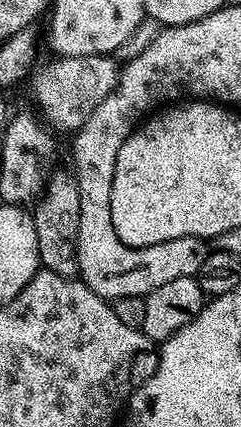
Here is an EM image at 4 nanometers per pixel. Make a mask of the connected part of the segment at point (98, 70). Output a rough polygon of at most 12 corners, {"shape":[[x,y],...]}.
{"shape":[[114,56],[61,57],[36,75],[57,128],[79,130],[113,92]]}

